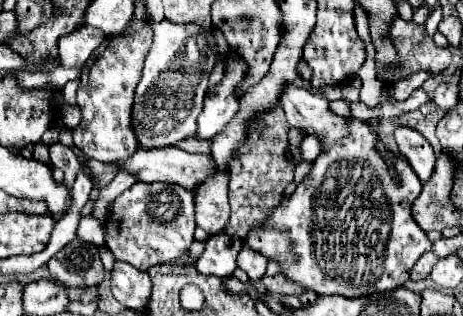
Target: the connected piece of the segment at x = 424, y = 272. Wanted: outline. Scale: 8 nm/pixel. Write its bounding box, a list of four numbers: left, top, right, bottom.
[411,252,437,280]

